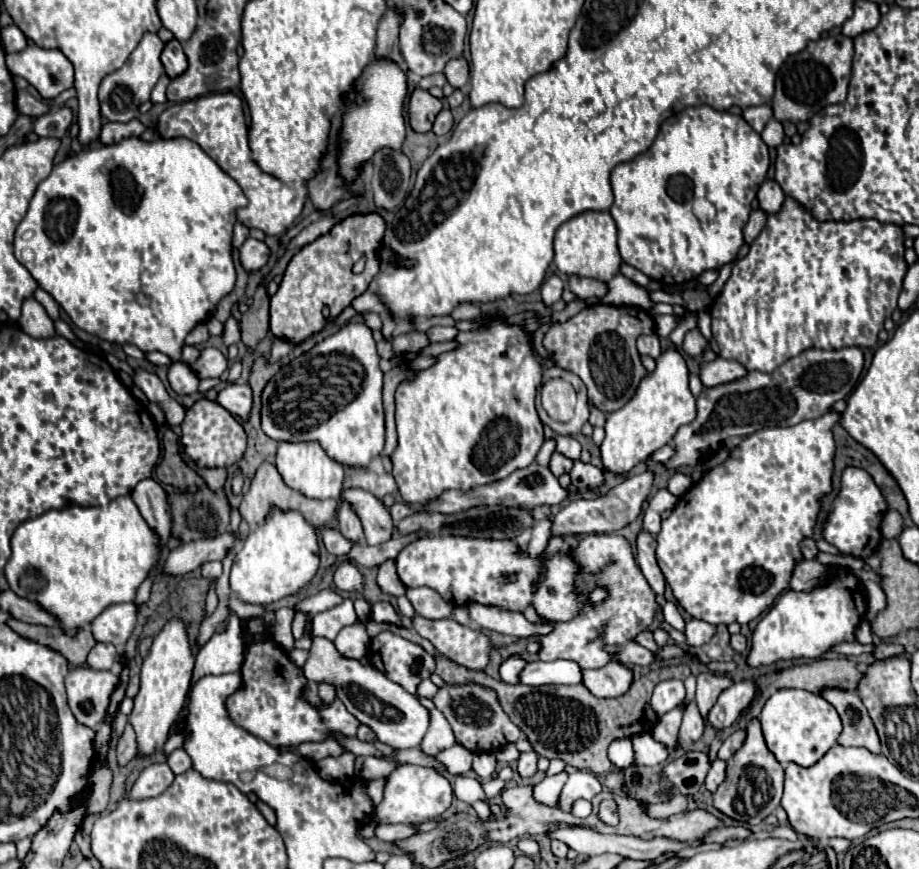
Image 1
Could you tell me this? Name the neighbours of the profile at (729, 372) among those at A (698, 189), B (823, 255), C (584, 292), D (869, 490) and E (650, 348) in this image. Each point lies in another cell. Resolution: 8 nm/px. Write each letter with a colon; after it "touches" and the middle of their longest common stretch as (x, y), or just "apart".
A: apart
B: touches (734, 360)
C: apart
D: apart
E: apart

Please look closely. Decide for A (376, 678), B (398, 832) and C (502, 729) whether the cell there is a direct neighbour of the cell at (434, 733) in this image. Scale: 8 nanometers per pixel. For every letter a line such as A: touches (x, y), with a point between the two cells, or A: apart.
A: touches (429, 720)
B: apart
C: touches (446, 720)

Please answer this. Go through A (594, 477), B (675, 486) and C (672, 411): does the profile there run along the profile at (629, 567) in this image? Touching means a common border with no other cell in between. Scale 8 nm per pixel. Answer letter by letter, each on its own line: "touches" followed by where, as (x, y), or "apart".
A: apart
B: apart
C: apart

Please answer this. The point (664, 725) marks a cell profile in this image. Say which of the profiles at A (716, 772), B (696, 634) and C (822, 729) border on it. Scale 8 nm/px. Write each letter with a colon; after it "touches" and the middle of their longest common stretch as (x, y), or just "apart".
A: apart
B: apart
C: apart

